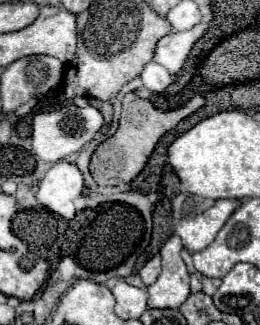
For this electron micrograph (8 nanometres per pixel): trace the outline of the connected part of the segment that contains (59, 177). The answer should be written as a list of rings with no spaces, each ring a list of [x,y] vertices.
[[[58,161],[50,167],[50,171],[44,175],[44,179],[38,185],[36,199],[40,205],[44,205],[54,215],[60,215],[64,219],[72,219],[76,215],[74,201],[76,197],[87,195],[84,187],[84,177],[80,169],[72,163]]]

